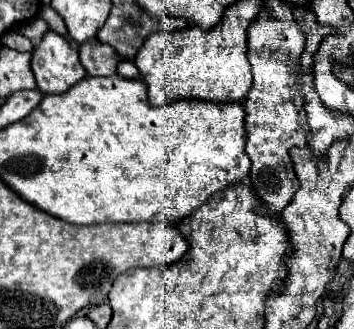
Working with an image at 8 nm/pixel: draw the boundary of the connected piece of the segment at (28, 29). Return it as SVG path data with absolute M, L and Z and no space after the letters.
M40 16L34 18L34 20L30 20L30 22L26 22L26 24L22 24L22 28L20 28L20 32L26 38L30 38L34 46L40 42L40 38L42 38L42 34L46 34L46 30L50 32L50 26Z

